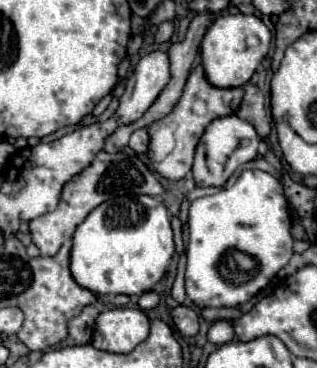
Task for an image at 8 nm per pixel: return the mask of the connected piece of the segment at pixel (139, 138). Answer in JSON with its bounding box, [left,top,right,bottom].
[129,128,149,152]

